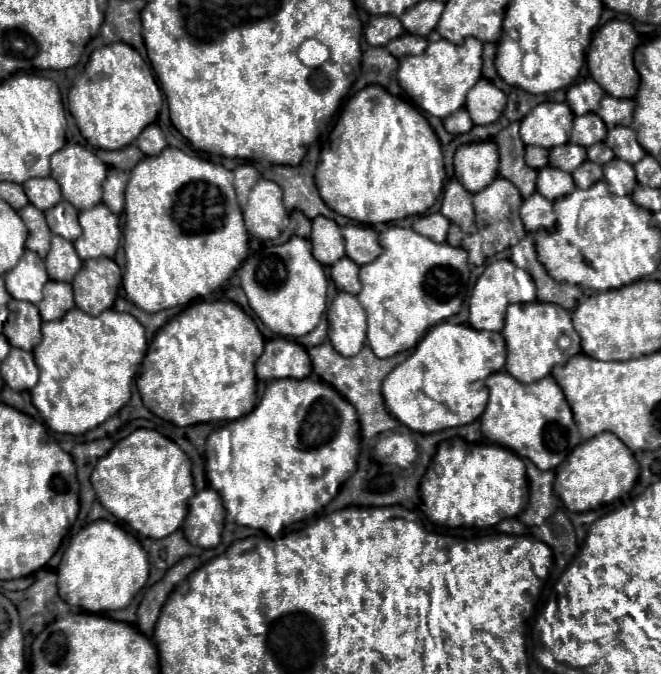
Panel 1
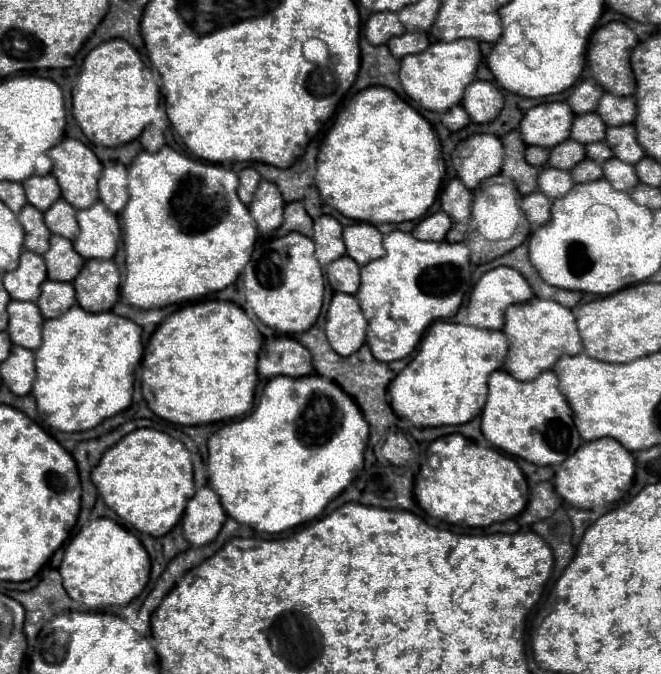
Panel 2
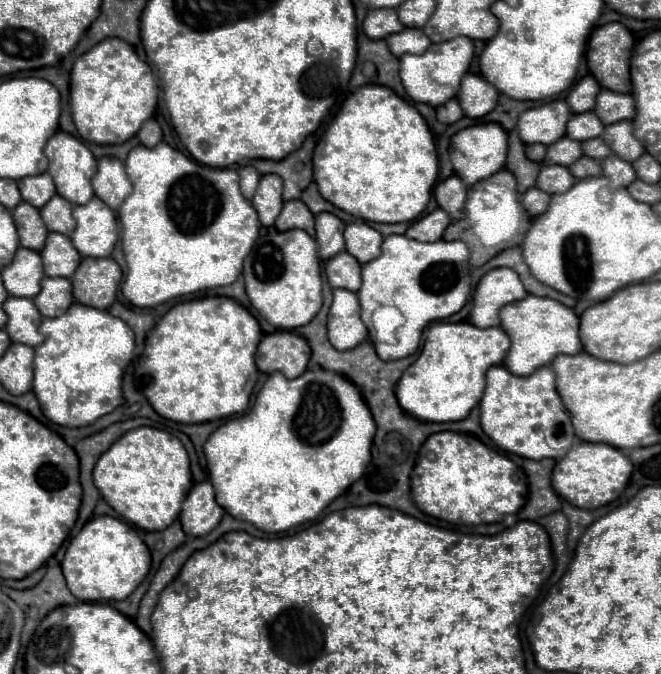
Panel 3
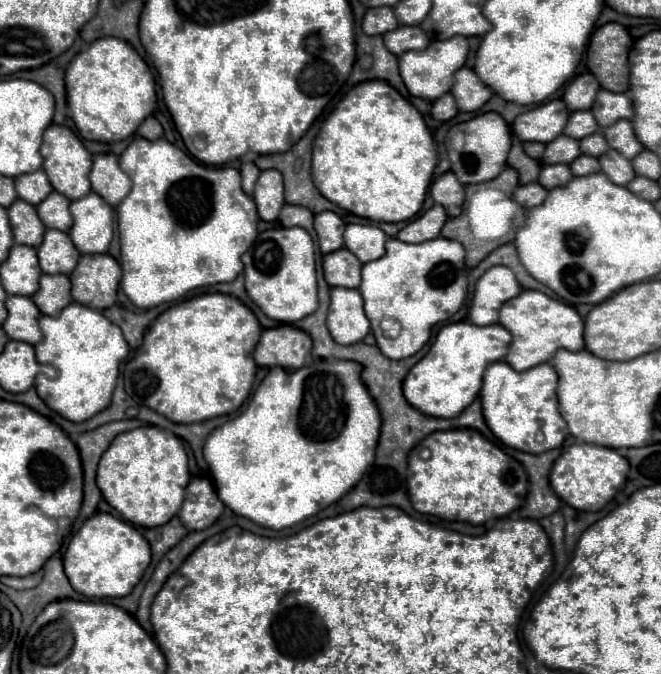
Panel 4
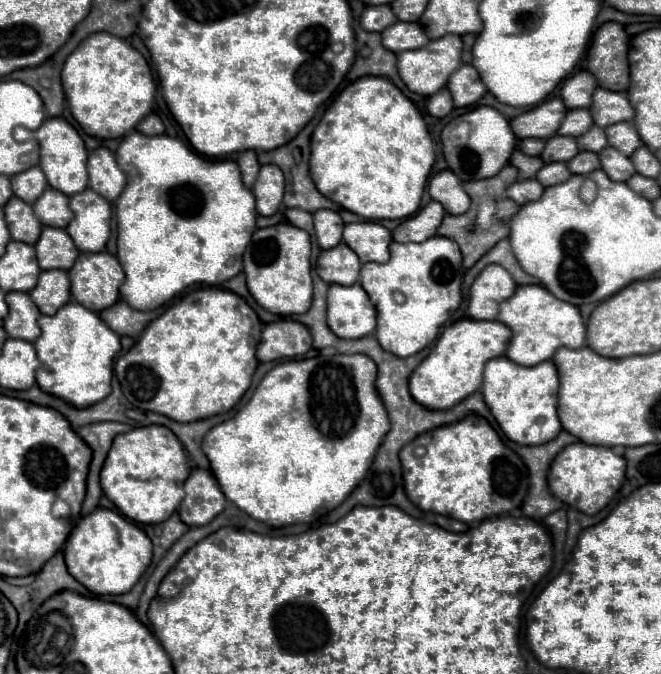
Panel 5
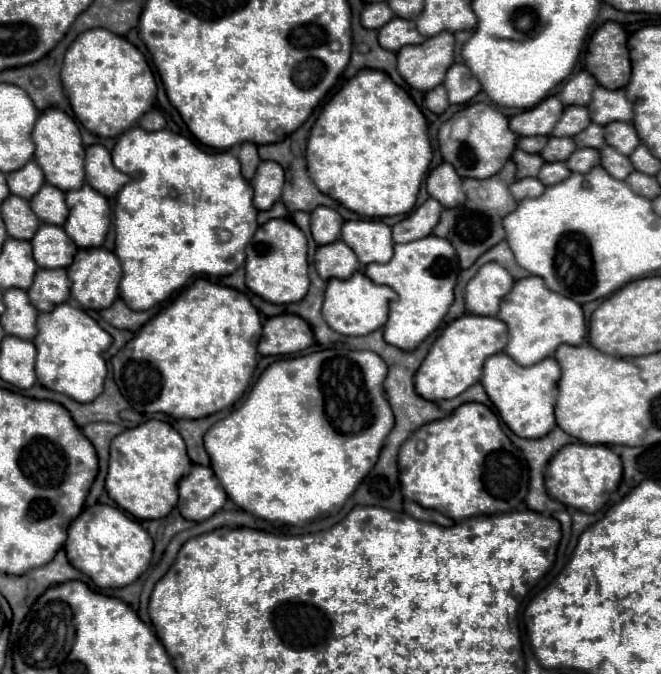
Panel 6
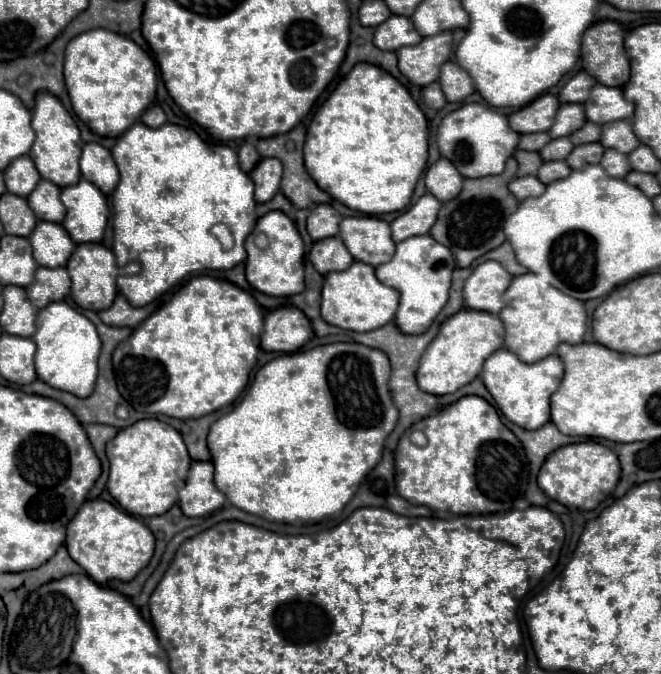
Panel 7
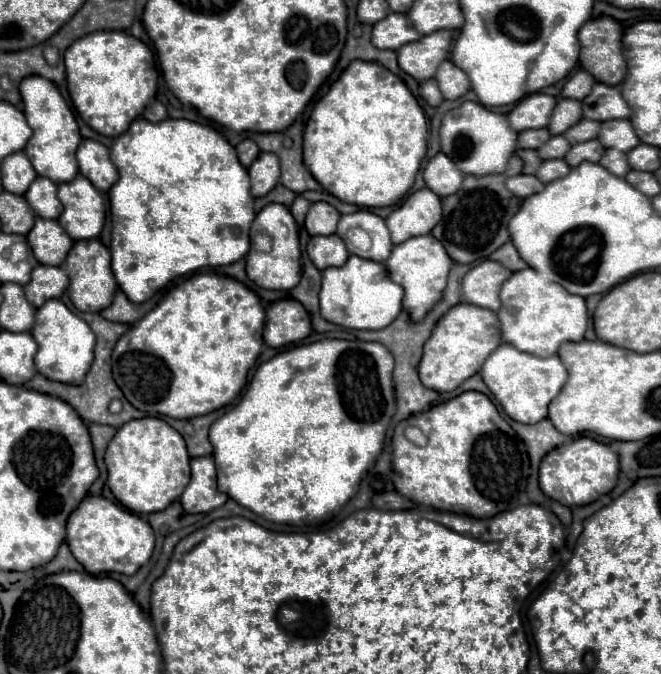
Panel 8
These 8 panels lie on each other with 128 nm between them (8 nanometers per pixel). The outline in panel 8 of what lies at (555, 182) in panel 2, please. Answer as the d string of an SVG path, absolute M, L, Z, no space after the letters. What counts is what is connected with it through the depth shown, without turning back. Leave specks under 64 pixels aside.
M546 160L540 164L538 172L536 172L536 178L544 184L552 182L552 180L558 180L562 176L566 176L570 172L570 166L564 162L564 160Z

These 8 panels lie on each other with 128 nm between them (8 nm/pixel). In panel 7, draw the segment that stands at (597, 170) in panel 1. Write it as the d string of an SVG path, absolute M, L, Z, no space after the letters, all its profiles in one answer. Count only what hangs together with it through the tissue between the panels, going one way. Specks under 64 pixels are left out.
M598 142L596 144L582 144L570 152L566 162L570 168L582 168L586 164L598 164L602 160L602 154L604 154L604 148Z

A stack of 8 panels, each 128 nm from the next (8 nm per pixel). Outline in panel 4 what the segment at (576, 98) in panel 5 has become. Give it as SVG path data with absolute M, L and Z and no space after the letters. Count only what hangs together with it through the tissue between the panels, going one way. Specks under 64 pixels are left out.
M584 72L584 74L576 76L576 78L566 86L562 100L566 102L566 106L568 106L570 112L590 110L592 104L594 104L594 98L596 98L596 92L598 92L598 90L600 90L598 80L596 80L590 72Z

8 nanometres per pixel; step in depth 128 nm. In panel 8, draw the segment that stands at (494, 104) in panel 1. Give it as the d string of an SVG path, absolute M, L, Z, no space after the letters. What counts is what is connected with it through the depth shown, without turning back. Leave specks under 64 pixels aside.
M444 60L444 64L440 64L436 80L438 80L440 92L444 94L446 100L458 100L470 88L468 76L460 68L456 68L454 62L450 62L450 60Z

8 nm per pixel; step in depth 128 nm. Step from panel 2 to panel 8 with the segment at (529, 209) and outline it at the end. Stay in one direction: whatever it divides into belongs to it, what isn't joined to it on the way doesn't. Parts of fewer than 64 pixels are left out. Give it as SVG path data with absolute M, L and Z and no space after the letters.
M518 174L518 176L508 178L506 186L518 198L528 198L528 196L544 190L544 184L540 180L536 180L536 176L528 176L528 174Z

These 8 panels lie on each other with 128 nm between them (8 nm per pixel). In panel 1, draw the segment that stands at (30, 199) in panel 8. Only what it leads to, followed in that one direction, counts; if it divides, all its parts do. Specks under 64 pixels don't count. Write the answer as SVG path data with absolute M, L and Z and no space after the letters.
M60 202L56 208L52 208L52 212L44 212L44 214L46 214L46 224L52 234L58 234L66 238L68 242L74 242L80 238L78 210L72 204Z

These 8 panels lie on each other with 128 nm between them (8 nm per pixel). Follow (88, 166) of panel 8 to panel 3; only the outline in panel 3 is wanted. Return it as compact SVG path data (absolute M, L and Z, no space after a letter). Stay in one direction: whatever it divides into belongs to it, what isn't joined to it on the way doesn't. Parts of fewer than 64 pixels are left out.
M100 158L92 186L96 196L112 210L118 210L126 196L132 192L132 184L128 184L128 176L124 172L124 162L118 158Z

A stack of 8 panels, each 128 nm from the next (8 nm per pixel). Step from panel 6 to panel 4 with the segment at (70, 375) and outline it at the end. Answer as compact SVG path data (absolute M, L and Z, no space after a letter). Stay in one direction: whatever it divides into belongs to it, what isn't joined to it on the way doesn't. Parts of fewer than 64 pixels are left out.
M72 302L56 318L42 316L40 330L44 332L44 340L34 346L36 360L40 364L54 366L58 372L56 378L48 378L44 374L36 376L34 388L46 406L70 422L84 422L108 408L120 372L120 362L130 352L122 330L102 312L78 302Z

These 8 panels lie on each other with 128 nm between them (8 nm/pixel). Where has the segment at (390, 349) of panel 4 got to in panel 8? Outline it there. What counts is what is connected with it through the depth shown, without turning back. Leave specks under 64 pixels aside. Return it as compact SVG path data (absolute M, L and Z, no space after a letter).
M426 234L426 236L414 236L404 244L394 246L392 256L384 262L384 266L386 266L388 278L404 288L402 308L404 312L408 312L410 322L420 322L442 300L442 292L446 288L452 260L444 252L444 246L440 242L432 240L432 236Z

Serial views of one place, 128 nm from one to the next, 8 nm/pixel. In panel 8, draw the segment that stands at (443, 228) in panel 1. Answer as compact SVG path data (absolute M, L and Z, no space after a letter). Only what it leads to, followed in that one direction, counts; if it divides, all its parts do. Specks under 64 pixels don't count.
M422 188L410 194L402 206L398 206L388 218L388 230L392 234L392 242L400 244L412 236L430 234L430 230L442 218L442 204L440 198L430 190Z

